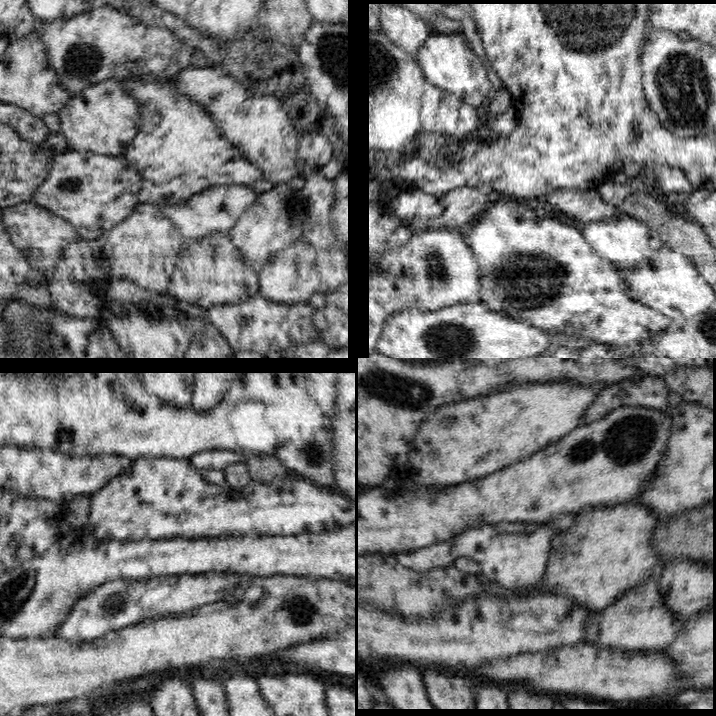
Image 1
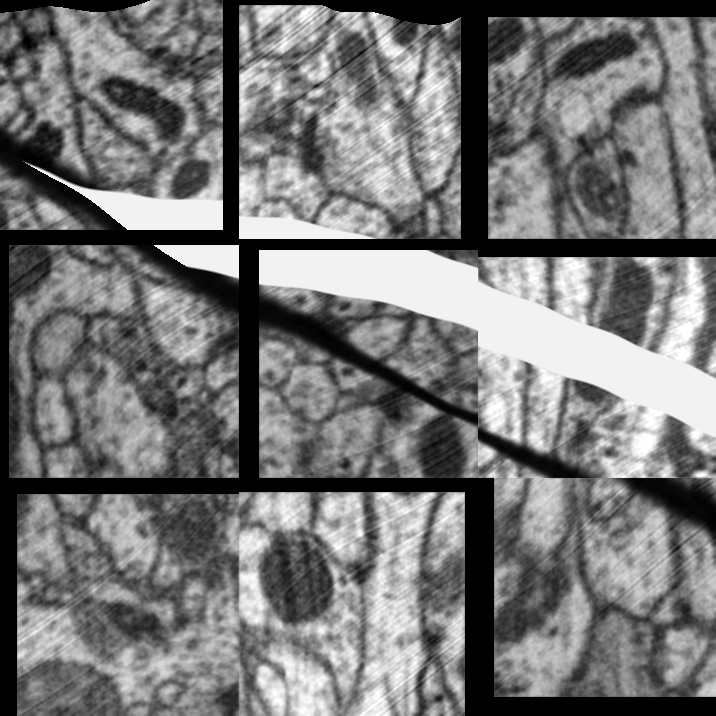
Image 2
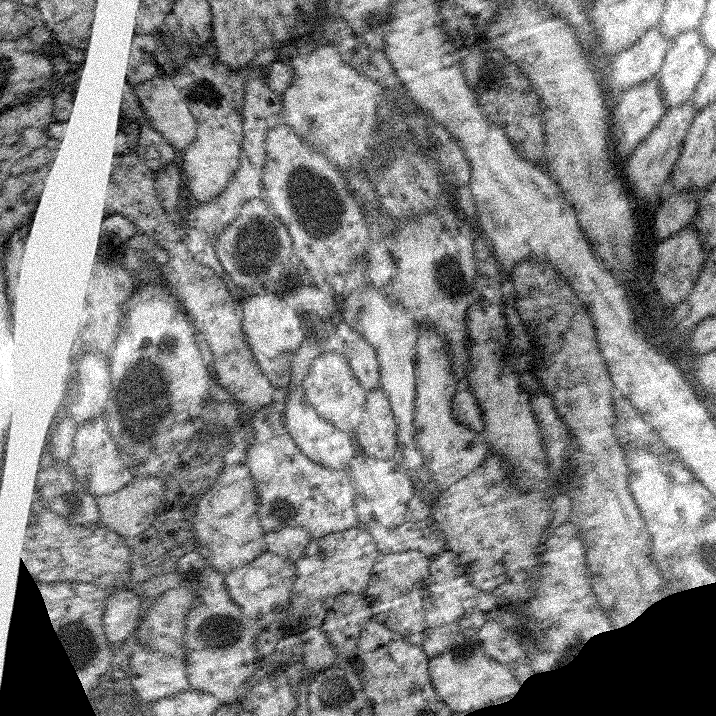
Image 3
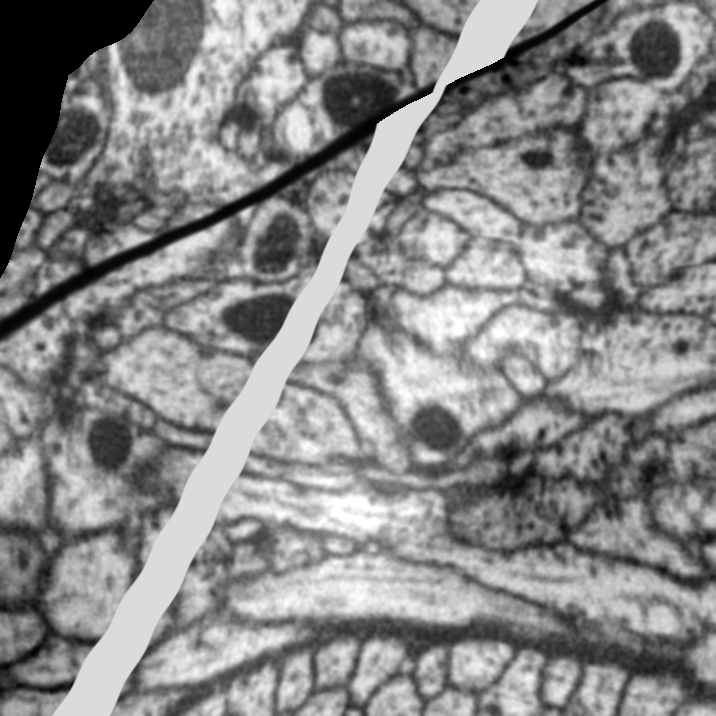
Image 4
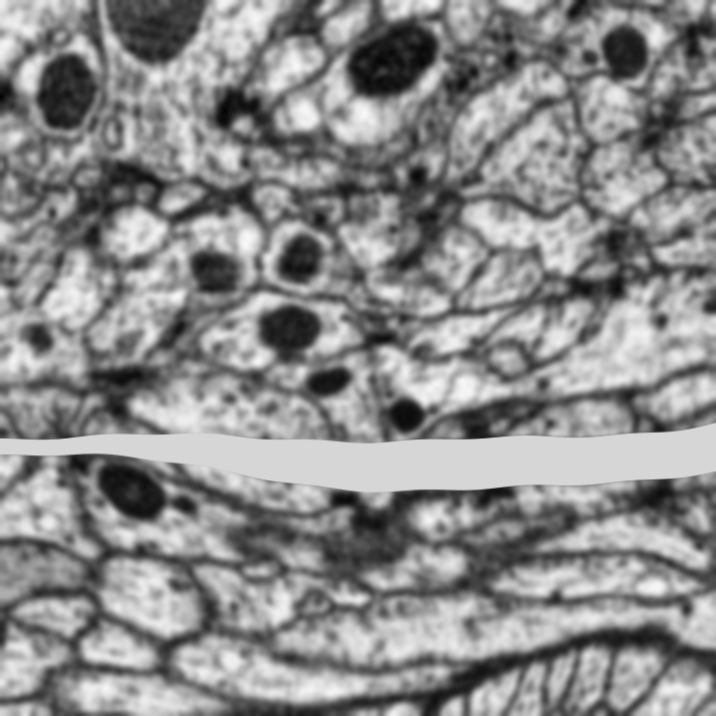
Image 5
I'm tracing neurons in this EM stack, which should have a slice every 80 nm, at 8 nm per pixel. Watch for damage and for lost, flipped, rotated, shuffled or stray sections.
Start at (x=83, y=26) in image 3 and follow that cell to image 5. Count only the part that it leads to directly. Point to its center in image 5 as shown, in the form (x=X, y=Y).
(x=17, y=195)

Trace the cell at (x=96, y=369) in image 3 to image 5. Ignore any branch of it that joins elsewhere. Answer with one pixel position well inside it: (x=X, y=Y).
(x=348, y=23)

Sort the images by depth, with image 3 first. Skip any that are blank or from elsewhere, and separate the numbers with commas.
3, 4, 5, 1, 2

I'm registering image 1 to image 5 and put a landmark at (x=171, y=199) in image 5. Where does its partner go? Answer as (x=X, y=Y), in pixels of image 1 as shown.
(x=575, y=205)

